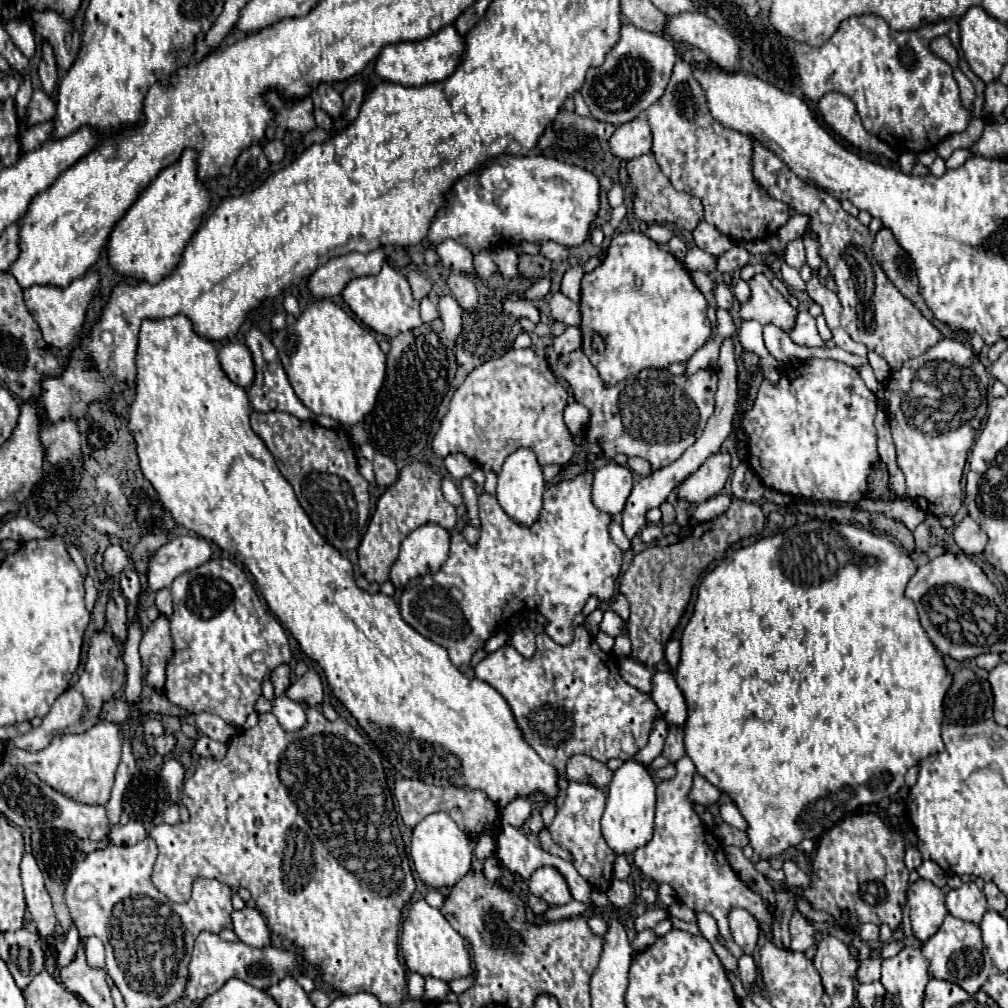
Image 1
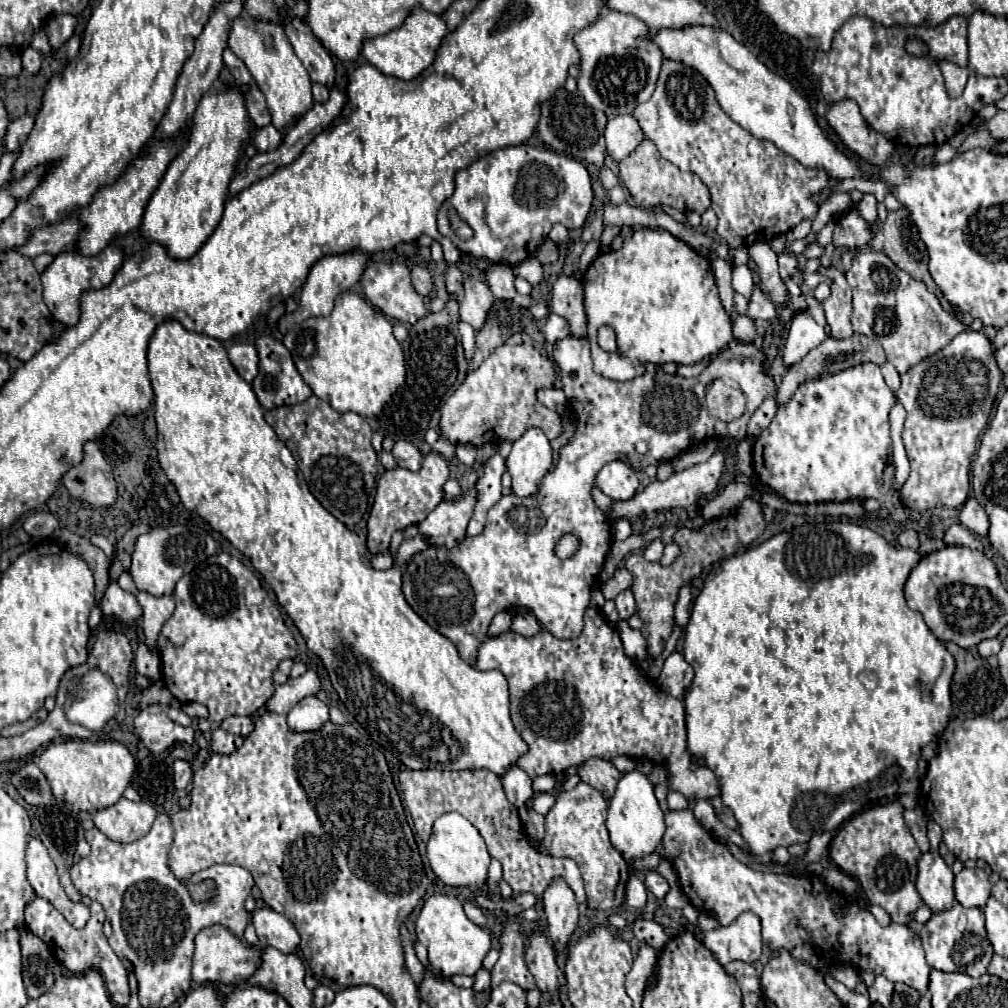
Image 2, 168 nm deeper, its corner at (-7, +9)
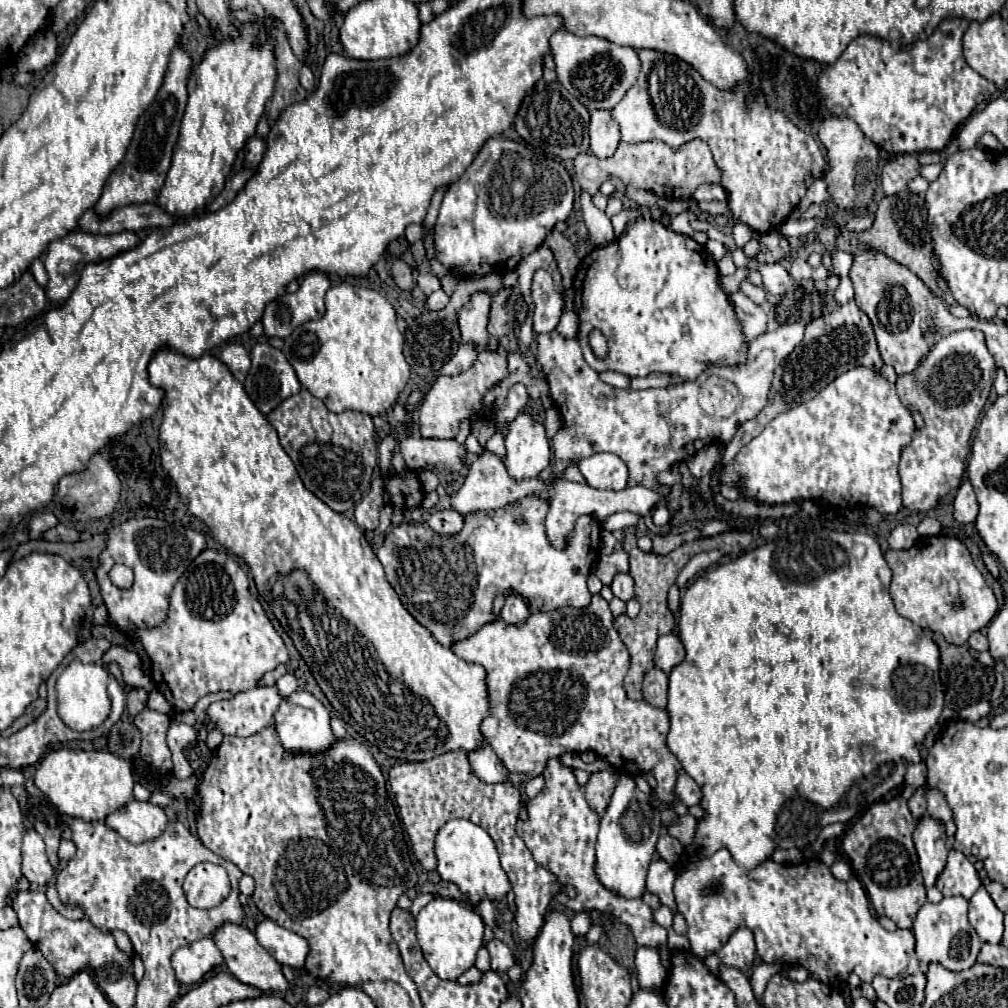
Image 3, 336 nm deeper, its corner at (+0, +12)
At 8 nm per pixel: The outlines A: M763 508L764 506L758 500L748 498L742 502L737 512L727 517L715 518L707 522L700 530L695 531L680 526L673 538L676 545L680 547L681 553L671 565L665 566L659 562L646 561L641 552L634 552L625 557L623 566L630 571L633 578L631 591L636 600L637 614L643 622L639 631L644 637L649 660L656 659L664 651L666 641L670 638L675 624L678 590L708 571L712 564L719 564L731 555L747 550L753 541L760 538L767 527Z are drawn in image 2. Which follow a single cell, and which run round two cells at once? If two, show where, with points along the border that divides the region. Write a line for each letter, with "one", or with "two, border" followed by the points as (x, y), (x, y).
A: one

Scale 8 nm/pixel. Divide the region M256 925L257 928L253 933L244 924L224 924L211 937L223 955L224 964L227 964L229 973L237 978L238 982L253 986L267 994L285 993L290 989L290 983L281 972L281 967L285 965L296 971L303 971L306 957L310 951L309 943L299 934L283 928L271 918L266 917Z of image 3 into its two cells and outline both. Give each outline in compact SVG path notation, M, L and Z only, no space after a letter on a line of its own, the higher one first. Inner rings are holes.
M268 917L256 925L255 937L265 951L269 952L279 964L289 966L296 971L303 971L310 951L305 938L283 928Z
M224 924L211 937L223 955L224 964L227 964L229 973L237 978L238 982L253 986L253 988L267 994L282 994L290 989L289 981L281 972L282 965L269 952L265 951L265 948L261 947L255 934L248 930L244 924Z

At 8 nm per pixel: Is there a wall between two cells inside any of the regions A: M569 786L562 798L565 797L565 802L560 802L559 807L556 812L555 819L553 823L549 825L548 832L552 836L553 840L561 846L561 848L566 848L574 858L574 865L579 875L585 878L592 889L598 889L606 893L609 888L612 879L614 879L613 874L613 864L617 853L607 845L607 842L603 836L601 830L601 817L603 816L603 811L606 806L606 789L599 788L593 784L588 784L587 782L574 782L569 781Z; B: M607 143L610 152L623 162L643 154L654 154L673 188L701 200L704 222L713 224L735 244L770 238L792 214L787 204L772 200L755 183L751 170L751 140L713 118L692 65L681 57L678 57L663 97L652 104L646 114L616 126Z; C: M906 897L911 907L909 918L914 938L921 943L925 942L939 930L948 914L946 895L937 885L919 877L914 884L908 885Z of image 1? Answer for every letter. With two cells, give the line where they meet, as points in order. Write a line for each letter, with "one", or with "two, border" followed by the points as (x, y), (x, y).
A: one
B: two, border (645, 114), (645, 119), (652, 134), (652, 152)
C: one

